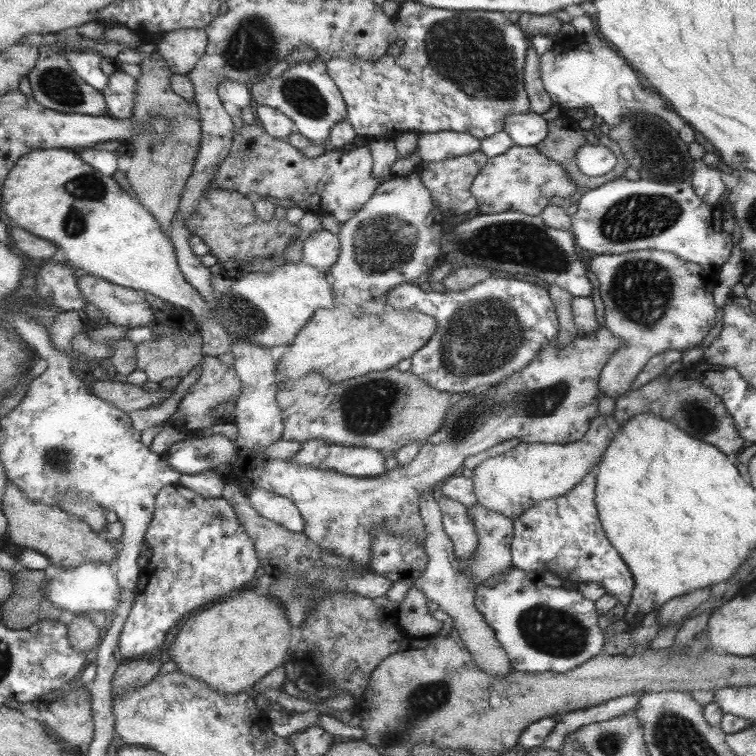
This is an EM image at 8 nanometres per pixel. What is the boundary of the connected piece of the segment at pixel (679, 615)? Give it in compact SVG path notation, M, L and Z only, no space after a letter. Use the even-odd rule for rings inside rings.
M702 588L696 592L690 592L682 597L666 603L658 614L658 623L661 628L677 624L684 620L690 612L698 608L703 602L707 602L712 594L712 588Z

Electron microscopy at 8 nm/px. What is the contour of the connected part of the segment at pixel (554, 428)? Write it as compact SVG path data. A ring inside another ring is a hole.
M605 327L590 334L583 334L566 347L558 348L557 344L550 343L549 346L542 348L541 354L538 354L529 366L524 367L517 374L510 375L508 379L502 379L502 382L496 383L496 385L471 391L458 400L454 400L441 430L421 445L421 450L412 462L396 469L387 470L384 475L358 478L336 471L323 471L316 467L294 464L292 460L270 459L264 454L257 454L260 448L269 447L276 440L280 440L282 432L285 431L284 414L281 412L277 400L280 383L277 378L277 362L270 355L268 348L254 344L253 341L238 338L238 340L233 340L232 348L234 370L242 382L241 396L235 404L232 419L238 428L238 439L233 441L238 451L238 458L235 465L232 465L233 474L228 475L226 479L232 483L236 482L247 494L250 494L255 487L289 497L300 509L301 515L305 519L303 533L310 540L328 551L353 560L358 565L368 566L373 558L373 530L382 527L384 523L389 532L394 532L396 535L408 535L425 544L427 529L421 514L422 494L425 494L428 486L452 477L452 474L462 466L462 462L468 456L480 454L480 452L514 438L520 439L522 443L561 445L584 438L593 418L599 415L598 383L602 369L610 356L616 353L618 347L622 347L623 344L622 338L614 336Z

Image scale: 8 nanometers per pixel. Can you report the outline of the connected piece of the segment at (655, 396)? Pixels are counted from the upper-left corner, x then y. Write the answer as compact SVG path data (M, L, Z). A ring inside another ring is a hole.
M662 374L639 390L627 391L614 400L613 417L621 426L639 414L654 414L673 421L682 431L708 444L717 445L726 455L737 455L747 445L745 437L738 432L736 421L728 413L722 398L712 389L706 388L702 380L694 380L694 376L674 376Z

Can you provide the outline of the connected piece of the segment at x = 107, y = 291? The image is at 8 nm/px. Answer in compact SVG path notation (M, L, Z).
M86 274L78 278L78 287L112 324L132 329L150 326L155 321L156 311L137 290Z

